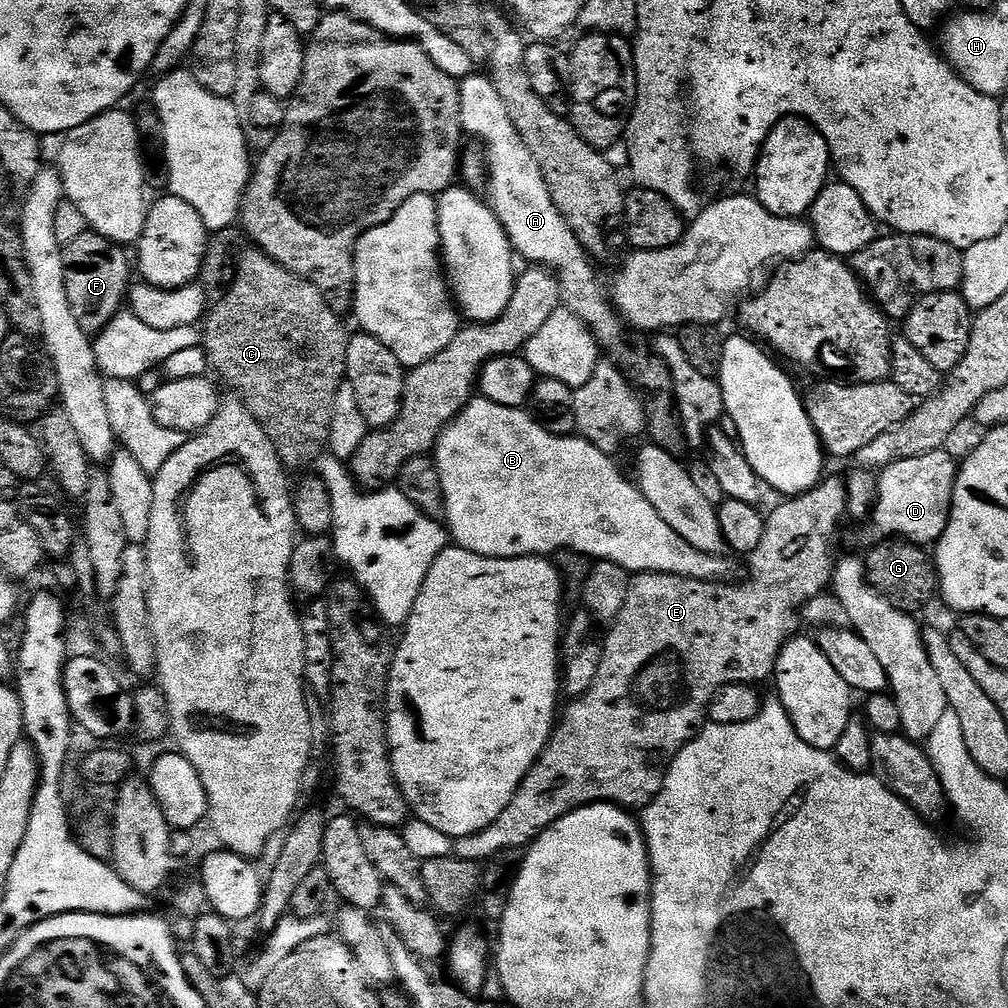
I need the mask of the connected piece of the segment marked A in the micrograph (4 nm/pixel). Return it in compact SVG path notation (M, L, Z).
M484 74L466 76L459 81L459 86L460 127L467 135L469 132L474 139L481 140L476 142L482 145L488 166L486 192L487 195L492 195L490 207L506 230L515 255L525 256L533 265L553 269L560 279L563 307L582 318L601 349L618 347L624 340L625 321L617 312L605 285L604 288L600 285L600 280L596 277L597 265L578 242L574 230L570 230L566 218L562 218L558 206L554 206L554 198L550 198L542 170L538 162L534 162L534 154L526 150L522 134L514 130L514 122L510 122L510 114L506 114L506 106L502 103L498 90L494 90L491 79Z

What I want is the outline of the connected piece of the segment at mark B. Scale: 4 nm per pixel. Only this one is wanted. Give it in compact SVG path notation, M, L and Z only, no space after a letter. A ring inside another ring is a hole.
M483 398L469 400L465 408L448 423L448 427L441 434L440 441L434 449L434 459L442 482L444 520L455 547L465 548L474 554L497 556L498 558L518 558L519 556L543 556L548 558L562 551L581 552L581 554L596 562L601 560L614 562L618 566L625 568L630 574L661 572L662 574L674 574L675 576L689 576L695 580L719 580L721 582L735 577L732 576L736 572L734 561L724 560L723 555L706 554L702 550L698 550L698 546L690 546L690 542L686 542L686 538L682 538L682 534L675 532L662 518L662 514L658 514L658 510L654 510L654 506L650 506L650 502L646 502L646 498L640 492L639 487L629 477L628 481L620 473L619 466L612 461L615 459L609 453L598 450L598 446L594 446L589 440L585 440L576 434L570 436L550 434L550 430L543 428L536 421L531 411L524 408L502 406L498 402L490 402Z

